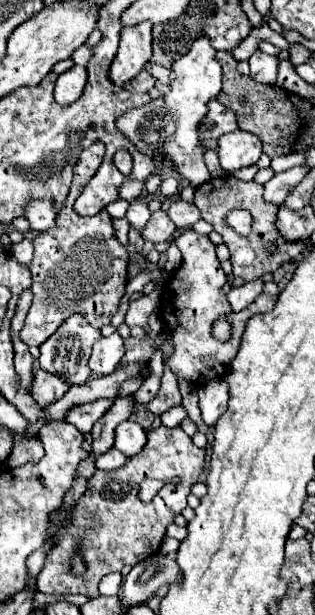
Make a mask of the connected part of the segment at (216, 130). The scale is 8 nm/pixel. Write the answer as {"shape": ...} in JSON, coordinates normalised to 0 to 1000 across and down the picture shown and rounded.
{"shape":[[[673,163],[660,166],[660,185],[648,189],[648,198],[629,205],[629,224],[635,231],[692,228],[705,218],[743,215],[749,208],[749,185],[737,185],[737,179],[705,172],[692,163]]]}

